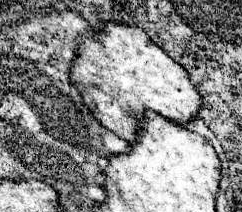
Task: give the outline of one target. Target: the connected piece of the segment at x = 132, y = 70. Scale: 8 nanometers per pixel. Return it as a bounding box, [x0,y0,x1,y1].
[70,25,202,145]

